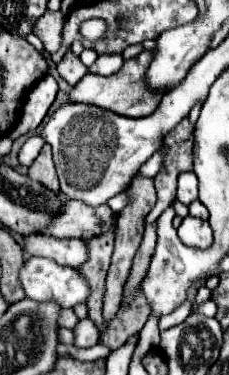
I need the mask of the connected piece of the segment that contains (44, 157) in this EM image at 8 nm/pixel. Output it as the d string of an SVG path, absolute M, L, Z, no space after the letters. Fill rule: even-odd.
M44 144L38 158L34 160L34 164L28 170L28 176L34 178L36 182L42 182L42 186L46 186L48 190L54 190L54 194L60 194L58 188L58 176L54 170L54 162L52 162L52 150L50 144Z

